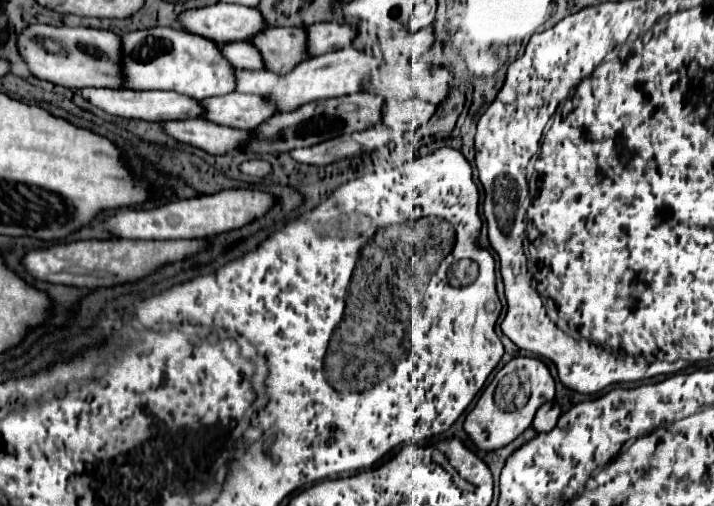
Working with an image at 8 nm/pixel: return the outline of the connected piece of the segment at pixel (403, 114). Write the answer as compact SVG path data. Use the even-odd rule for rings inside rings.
M416 99L410 103L390 100L386 103L381 124L390 129L397 128L399 131L416 131L420 128L436 111L436 105Z

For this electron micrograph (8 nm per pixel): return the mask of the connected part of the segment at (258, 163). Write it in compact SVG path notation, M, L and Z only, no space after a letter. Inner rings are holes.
M252 159L252 161L244 161L240 165L240 171L246 175L252 175L252 177L266 177L272 171L272 165L262 159Z

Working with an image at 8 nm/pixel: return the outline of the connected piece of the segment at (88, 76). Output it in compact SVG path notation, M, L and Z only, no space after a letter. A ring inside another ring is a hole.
M32 25L18 37L18 47L38 79L68 89L122 89L122 39L112 31Z

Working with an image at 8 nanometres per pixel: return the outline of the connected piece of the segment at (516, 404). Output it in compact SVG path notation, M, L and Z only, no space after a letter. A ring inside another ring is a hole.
M514 357L510 359L484 389L474 409L466 415L464 429L470 439L484 451L500 449L514 441L526 427L530 427L534 413L540 405L554 399L554 377L544 361L536 357Z

